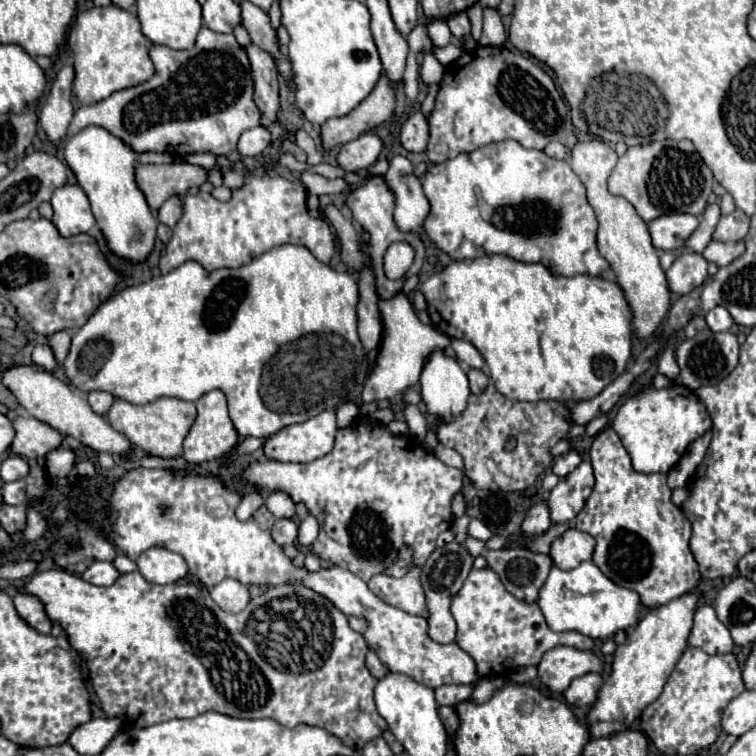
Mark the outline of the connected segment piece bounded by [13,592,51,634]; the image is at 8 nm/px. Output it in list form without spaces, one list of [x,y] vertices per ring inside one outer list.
[[[17,594],[13,598],[15,602],[15,610],[17,614],[31,626],[35,628],[39,634],[49,634],[51,632],[51,622],[49,618],[45,616],[45,610],[43,610],[43,604],[35,598],[35,596],[29,596],[29,594]]]

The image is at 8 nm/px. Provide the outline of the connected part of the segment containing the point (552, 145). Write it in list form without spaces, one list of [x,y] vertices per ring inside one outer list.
[[[549,142],[543,150],[547,156],[555,158],[555,160],[565,160],[567,158],[567,148],[561,142]]]

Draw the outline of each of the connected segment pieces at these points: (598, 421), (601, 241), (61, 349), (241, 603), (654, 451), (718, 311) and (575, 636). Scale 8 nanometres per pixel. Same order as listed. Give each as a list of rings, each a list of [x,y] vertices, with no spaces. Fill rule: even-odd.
[[[601,414],[594,418],[586,427],[586,436],[593,437],[597,435],[601,430],[608,426],[609,420],[606,414]]]
[[[589,140],[577,142],[571,150],[571,170],[581,178],[587,190],[587,200],[595,210],[599,228],[597,228],[597,248],[599,254],[611,264],[611,270],[617,276],[617,284],[623,288],[629,308],[633,312],[633,326],[637,338],[649,338],[665,318],[671,306],[671,294],[667,286],[665,272],[659,264],[659,256],[655,246],[651,244],[647,224],[637,216],[635,208],[621,196],[613,196],[607,190],[607,178],[617,164],[617,154],[611,146]]]
[[[59,330],[59,332],[55,332],[55,334],[49,338],[49,346],[53,348],[55,358],[57,358],[59,364],[61,364],[61,360],[67,356],[69,344],[71,344],[71,334],[69,334],[67,330]]]
[[[225,578],[217,586],[211,588],[211,598],[225,610],[225,612],[241,612],[249,600],[249,588],[233,578]]]
[[[673,384],[665,390],[643,390],[639,396],[627,400],[627,404],[619,408],[619,414],[613,420],[613,430],[619,434],[623,446],[631,454],[633,468],[645,474],[667,474],[687,452],[689,444],[697,440],[697,436],[703,436],[709,428],[711,420],[705,412],[705,404],[697,398],[693,390],[679,384]]]
[[[715,306],[713,310],[709,310],[705,320],[707,320],[707,326],[713,332],[725,332],[725,330],[729,330],[733,326],[733,318],[727,312],[727,308],[723,308],[723,306]]]
[[[491,568],[473,570],[469,574],[463,588],[453,596],[451,614],[457,622],[455,642],[477,662],[481,676],[499,676],[515,666],[537,666],[541,656],[555,646],[573,646],[577,650],[595,648],[595,640],[579,632],[553,632],[539,606],[515,600]]]

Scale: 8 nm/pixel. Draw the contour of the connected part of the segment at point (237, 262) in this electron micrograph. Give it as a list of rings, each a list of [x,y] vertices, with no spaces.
[[[251,174],[245,178],[243,188],[233,190],[233,198],[229,202],[219,202],[205,192],[185,196],[185,214],[173,228],[165,256],[159,262],[161,274],[169,274],[189,260],[199,262],[207,272],[239,268],[281,244],[305,246],[319,262],[329,264],[335,254],[335,236],[325,220],[317,220],[307,214],[305,194],[307,190],[301,182],[291,182],[281,176],[273,178]]]

